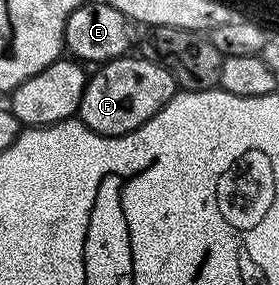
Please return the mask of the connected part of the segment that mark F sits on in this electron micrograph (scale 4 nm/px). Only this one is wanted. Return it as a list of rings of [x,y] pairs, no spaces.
[[[124,57],[121,59],[111,59],[98,68],[96,75],[92,74],[87,80],[83,96],[79,102],[77,118],[90,131],[97,135],[124,135],[149,121],[164,107],[168,101],[177,94],[177,84],[175,78],[167,72],[162,63],[151,59],[131,59]]]

